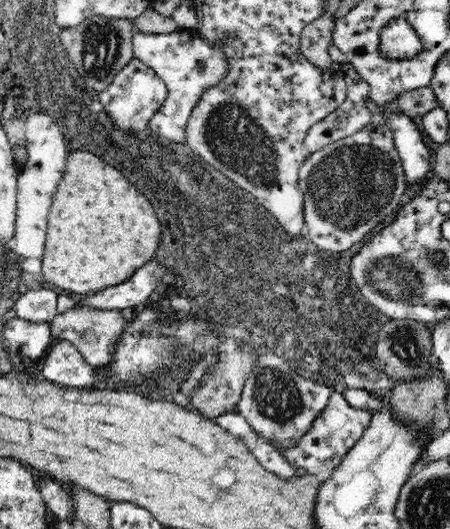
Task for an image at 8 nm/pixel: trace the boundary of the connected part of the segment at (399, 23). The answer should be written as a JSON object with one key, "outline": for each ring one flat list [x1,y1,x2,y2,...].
{"outline":[[403,17,391,19,379,35,379,54,383,58,412,58,421,50,419,36]]}

